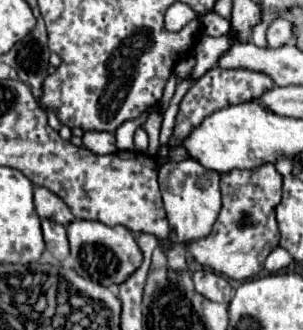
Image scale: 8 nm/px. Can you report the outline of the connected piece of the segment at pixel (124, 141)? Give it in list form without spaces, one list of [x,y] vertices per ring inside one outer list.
[[[148,107],[144,113],[142,113],[137,119],[134,121],[126,121],[126,123],[122,123],[116,131],[114,131],[114,137],[116,137],[116,147],[120,149],[120,151],[132,151],[134,149],[134,141],[132,141],[132,137],[134,137],[134,131],[146,121],[146,117],[152,112],[153,107]]]

